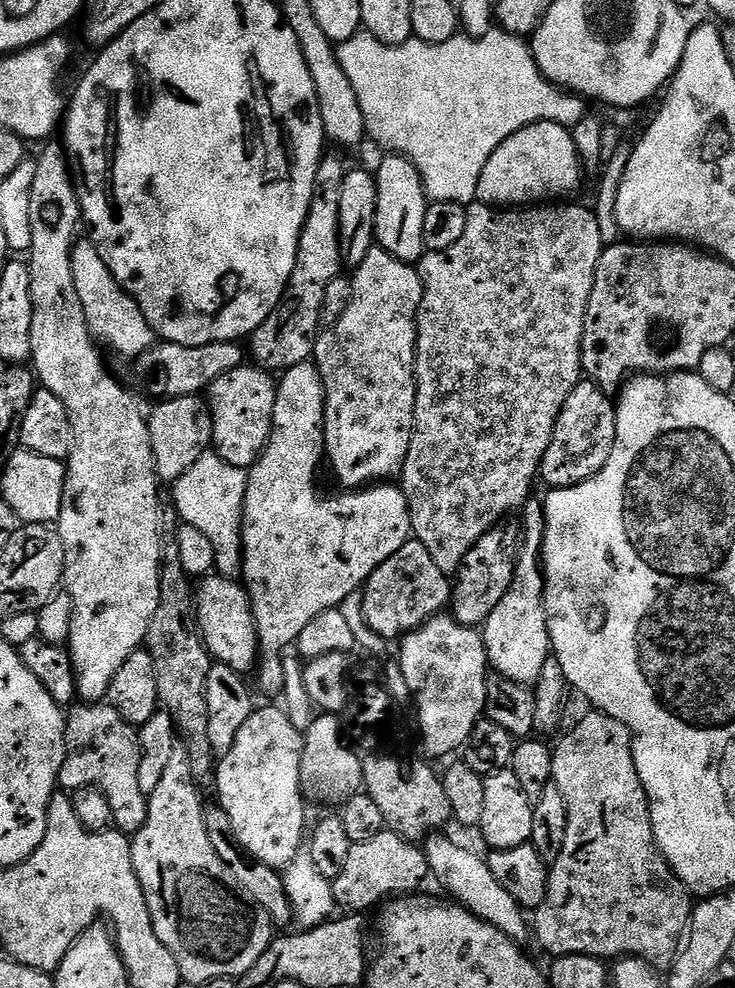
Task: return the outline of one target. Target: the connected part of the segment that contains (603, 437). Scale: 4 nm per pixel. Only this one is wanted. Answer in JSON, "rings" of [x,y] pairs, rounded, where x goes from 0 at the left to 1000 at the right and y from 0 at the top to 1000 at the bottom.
{"rings":[[[795,383],[776,395],[765,419],[754,431],[748,451],[735,469],[732,479],[736,487],[746,489],[747,495],[774,494],[793,486],[803,485],[824,472],[838,446],[838,409],[834,402],[820,397],[807,385]]]}

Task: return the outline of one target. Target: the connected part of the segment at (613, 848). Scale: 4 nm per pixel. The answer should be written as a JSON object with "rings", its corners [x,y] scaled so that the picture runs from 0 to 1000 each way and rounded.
{"rings":[[[805,719],[801,725],[795,725],[767,746],[762,749],[762,754],[755,754],[751,762],[751,793],[765,804],[770,812],[773,821],[773,831],[770,832],[770,852],[765,852],[765,864],[750,871],[746,884],[746,904],[735,919],[728,920],[729,927],[729,951],[747,964],[747,969],[759,968],[810,968],[812,970],[864,970],[875,972],[883,978],[893,976],[913,977],[920,971],[920,963],[924,962],[928,952],[936,942],[936,931],[941,928],[944,918],[943,908],[939,906],[929,893],[914,884],[903,865],[893,857],[890,840],[887,839],[887,829],[882,819],[882,805],[868,787],[865,772],[860,766],[861,744],[854,740],[854,736],[846,731],[841,731],[833,725],[824,725],[815,719]]]}

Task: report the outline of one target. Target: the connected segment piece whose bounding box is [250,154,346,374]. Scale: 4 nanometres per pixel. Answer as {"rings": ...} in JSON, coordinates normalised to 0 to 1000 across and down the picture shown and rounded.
{"rings":[[[452,156],[442,157],[433,168],[433,176],[427,180],[427,196],[424,197],[424,203],[422,204],[422,213],[416,217],[416,225],[411,229],[411,237],[408,238],[408,244],[405,245],[405,257],[403,258],[403,264],[400,265],[400,277],[395,281],[390,294],[386,295],[386,300],[378,306],[378,310],[367,318],[367,322],[362,322],[362,326],[356,326],[356,330],[351,330],[351,334],[344,336],[340,341],[340,347],[343,347],[343,356],[340,352],[340,360],[343,360],[352,371],[363,374],[370,379],[385,379],[392,373],[405,370],[407,368],[420,367],[426,363],[430,355],[430,341],[437,335],[438,329],[435,326],[435,315],[438,314],[438,302],[444,302],[444,289],[449,289],[449,285],[454,285],[457,279],[464,278],[465,264],[463,261],[463,226],[460,225],[460,204],[465,204],[465,184],[468,183],[468,176],[471,173],[471,167],[461,162],[460,159],[452,158]]]}

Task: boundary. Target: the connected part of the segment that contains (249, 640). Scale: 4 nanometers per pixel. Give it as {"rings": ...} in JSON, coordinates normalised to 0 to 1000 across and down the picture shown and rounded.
{"rings":[[[298,581],[276,584],[264,595],[264,632],[290,669],[313,674],[320,680],[328,682],[337,682],[341,676],[344,679],[350,675],[351,665],[355,663],[354,648],[348,645],[348,628],[343,623],[343,608],[331,590]]]}

